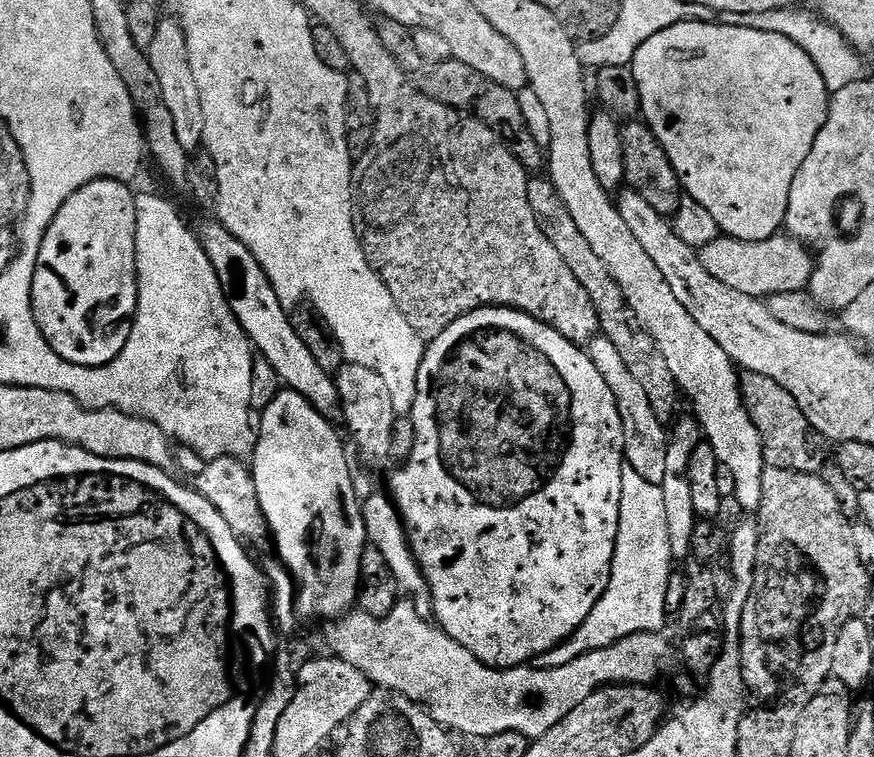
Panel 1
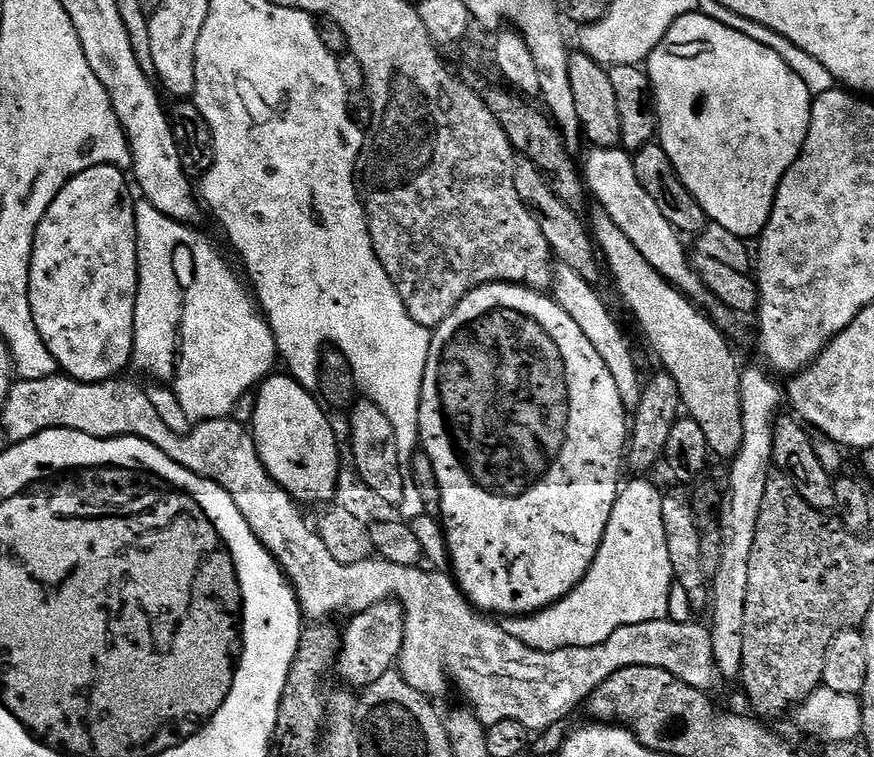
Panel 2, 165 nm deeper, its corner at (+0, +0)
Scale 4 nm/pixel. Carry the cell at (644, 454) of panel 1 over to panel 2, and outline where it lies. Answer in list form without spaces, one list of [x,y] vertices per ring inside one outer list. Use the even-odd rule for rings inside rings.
[[[562,263],[555,265],[550,289],[551,295],[556,304],[562,306],[562,310],[566,310],[566,314],[570,314],[570,318],[574,318],[578,330],[582,330],[582,334],[586,334],[590,346],[594,346],[594,350],[598,350],[598,358],[602,358],[602,362],[606,362],[606,370],[610,370],[610,375],[613,376],[614,382],[618,386],[618,395],[621,396],[625,409],[634,410],[640,401],[642,387],[642,376],[640,380],[640,372],[636,369],[636,356],[632,353],[632,346],[625,334],[620,330],[619,322],[612,317],[611,310],[604,305],[603,298],[592,288],[595,288],[593,281],[582,278],[582,274],[570,270],[570,266]]]

